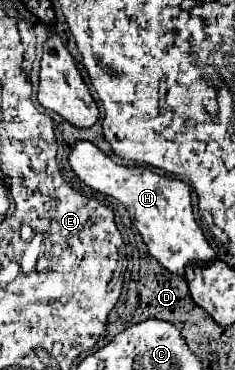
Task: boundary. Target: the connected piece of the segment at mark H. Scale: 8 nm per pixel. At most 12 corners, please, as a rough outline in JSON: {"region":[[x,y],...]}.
{"region":[[89,141],[69,161],[127,207],[167,271],[215,259],[185,181],[119,165]]}

